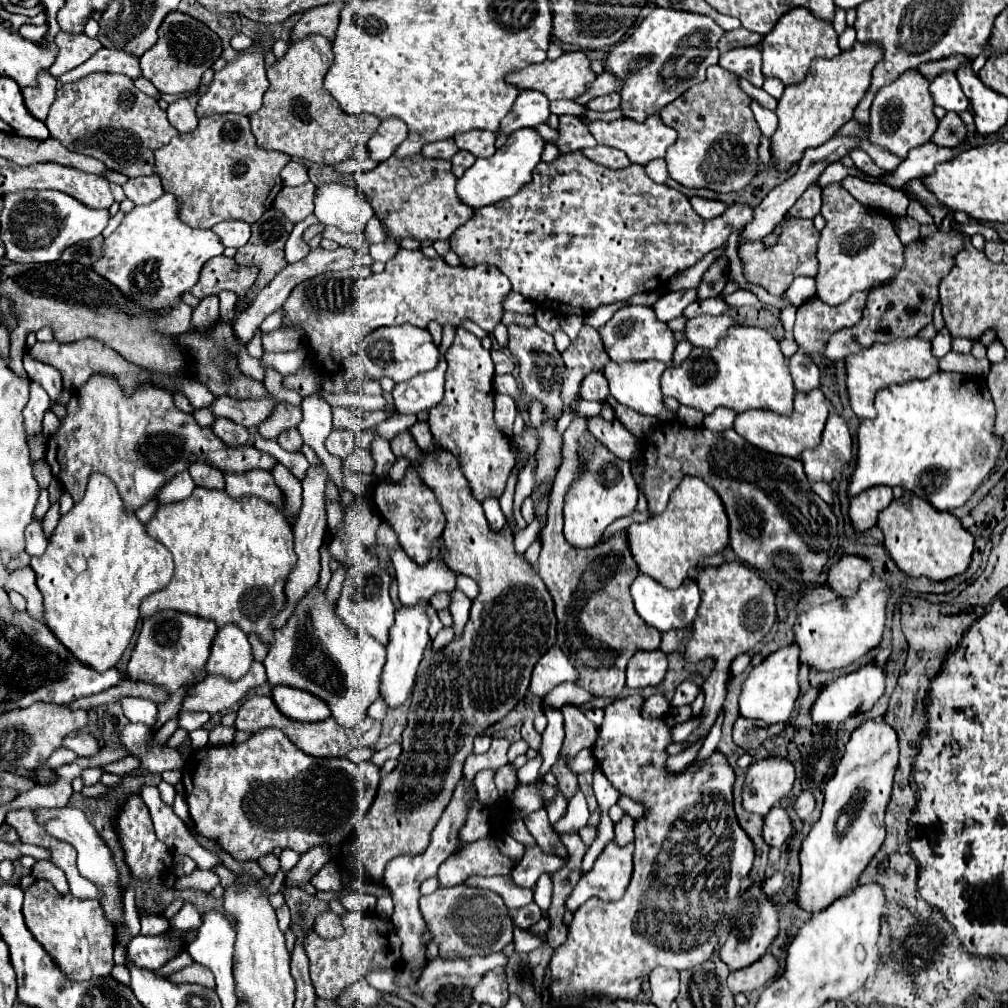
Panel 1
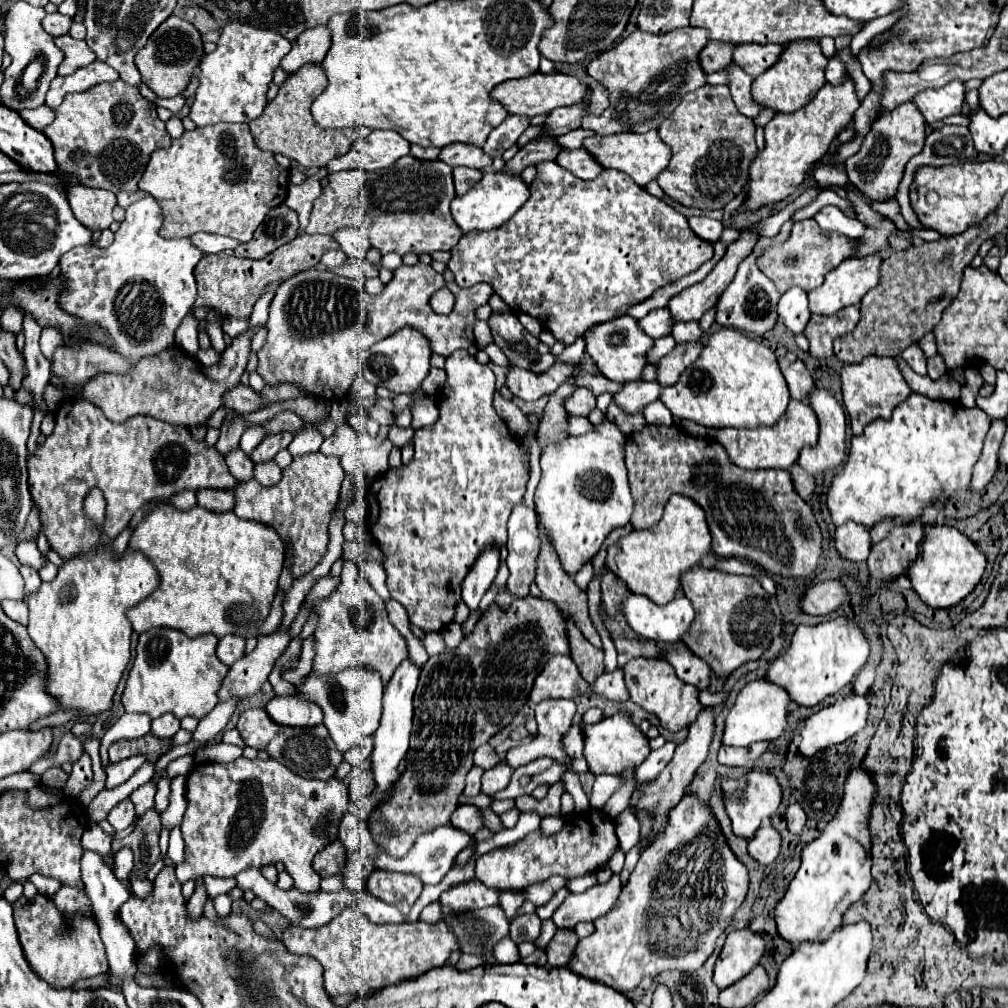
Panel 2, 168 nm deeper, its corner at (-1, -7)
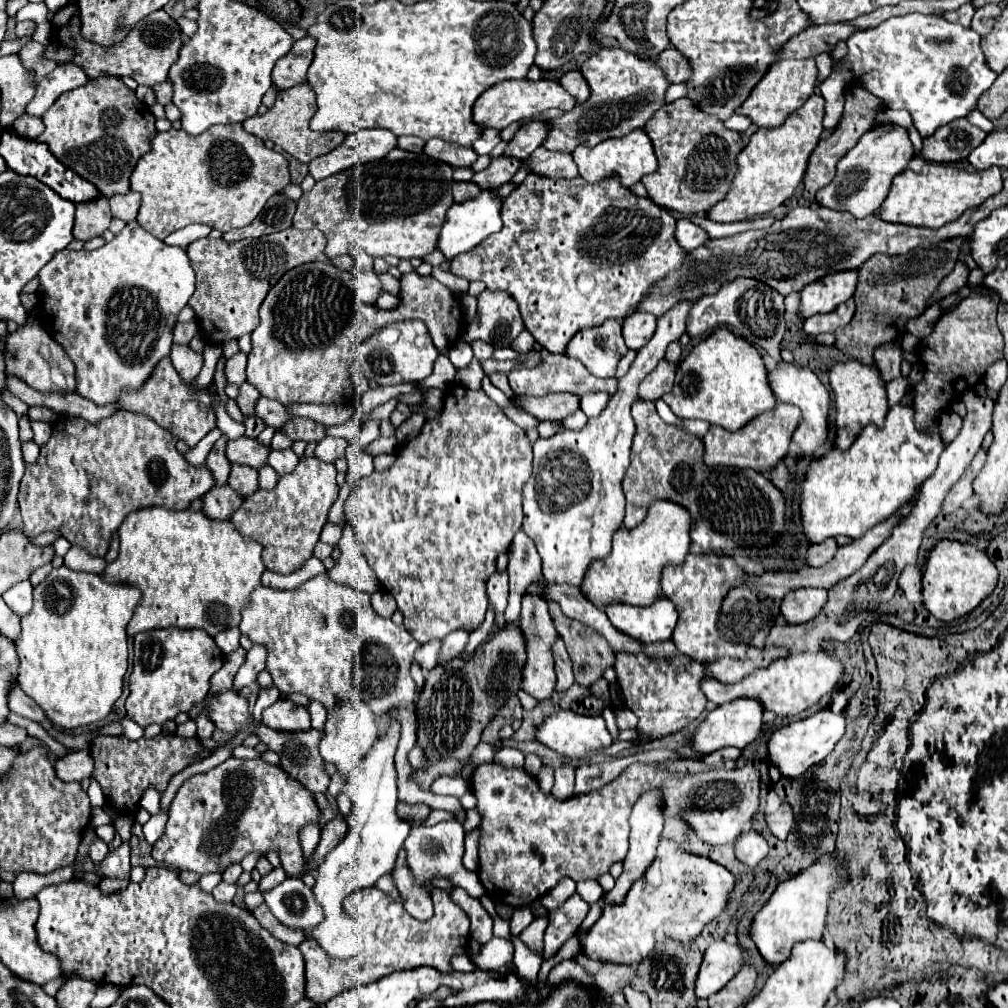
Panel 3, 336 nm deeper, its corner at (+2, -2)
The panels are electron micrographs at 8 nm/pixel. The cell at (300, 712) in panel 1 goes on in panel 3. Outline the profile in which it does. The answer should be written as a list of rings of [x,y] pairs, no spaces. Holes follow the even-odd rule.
[[[278,699],[262,713],[262,723],[278,731],[306,731],[310,729],[310,713],[290,699]]]

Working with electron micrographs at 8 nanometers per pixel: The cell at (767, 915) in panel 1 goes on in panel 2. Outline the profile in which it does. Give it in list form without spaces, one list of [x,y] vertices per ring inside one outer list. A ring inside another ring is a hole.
[[[749,928],[729,932],[725,946],[715,962],[713,982],[719,990],[735,984],[743,976],[747,976],[753,966],[761,960],[765,950],[765,942],[759,934],[751,932]]]

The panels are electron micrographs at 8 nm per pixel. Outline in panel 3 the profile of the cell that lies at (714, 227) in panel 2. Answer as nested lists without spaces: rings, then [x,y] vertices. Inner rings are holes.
[[[680,219],[678,221],[678,225],[676,225],[676,237],[678,237],[678,243],[686,251],[698,249],[700,245],[704,245],[708,241],[708,233],[698,223],[694,223],[690,219]]]

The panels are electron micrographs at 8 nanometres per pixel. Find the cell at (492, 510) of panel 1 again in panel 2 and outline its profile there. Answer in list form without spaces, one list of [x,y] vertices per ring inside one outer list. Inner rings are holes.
[[[489,546],[477,558],[473,570],[463,580],[463,602],[469,610],[477,610],[483,594],[489,590],[499,570],[499,550]]]

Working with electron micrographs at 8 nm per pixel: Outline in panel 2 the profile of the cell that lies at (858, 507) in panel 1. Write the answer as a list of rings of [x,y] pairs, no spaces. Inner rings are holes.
[[[847,522],[835,530],[835,548],[841,558],[865,562],[871,550],[869,530],[855,522]]]

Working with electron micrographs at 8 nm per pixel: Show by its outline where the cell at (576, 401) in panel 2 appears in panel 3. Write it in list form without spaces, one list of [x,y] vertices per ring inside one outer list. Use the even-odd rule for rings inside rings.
[[[550,393],[546,397],[516,397],[520,405],[540,421],[558,421],[580,409],[580,397],[574,393]]]

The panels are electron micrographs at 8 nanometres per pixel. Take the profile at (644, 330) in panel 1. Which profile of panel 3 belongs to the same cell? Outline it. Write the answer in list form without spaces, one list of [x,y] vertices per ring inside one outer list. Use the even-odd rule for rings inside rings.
[[[604,321],[598,329],[582,329],[566,347],[566,353],[578,357],[596,377],[614,377],[618,361],[626,351],[620,321]]]

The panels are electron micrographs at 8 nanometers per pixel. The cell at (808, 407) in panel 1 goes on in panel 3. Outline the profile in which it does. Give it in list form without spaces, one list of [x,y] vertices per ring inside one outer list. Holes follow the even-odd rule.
[[[778,403],[772,411],[766,411],[752,419],[746,427],[740,431],[728,431],[722,427],[710,427],[704,435],[704,461],[706,465],[728,465],[728,467],[748,467],[760,473],[770,473],[774,465],[778,465],[790,447],[792,433],[798,427],[798,421],[802,419],[802,413],[796,405],[790,403]]]

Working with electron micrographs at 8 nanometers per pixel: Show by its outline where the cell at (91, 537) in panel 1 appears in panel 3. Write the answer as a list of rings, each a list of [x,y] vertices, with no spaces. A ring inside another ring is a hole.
[[[66,565],[54,569],[40,585],[34,587],[34,607],[22,617],[22,635],[16,641],[20,657],[20,689],[32,697],[60,729],[76,729],[102,721],[116,699],[122,695],[122,677],[128,669],[126,625],[132,619],[142,591],[128,583],[110,583],[98,573],[74,571]]]

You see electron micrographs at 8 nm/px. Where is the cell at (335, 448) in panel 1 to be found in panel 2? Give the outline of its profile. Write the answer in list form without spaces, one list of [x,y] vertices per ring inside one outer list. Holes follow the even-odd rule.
[[[321,452],[305,454],[293,458],[291,466],[283,470],[279,484],[265,488],[255,478],[235,488],[235,508],[233,512],[243,520],[253,520],[271,526],[283,544],[291,544],[291,576],[299,578],[311,572],[323,554],[327,552],[327,524],[333,508],[339,502],[339,490],[345,472],[335,456],[323,456]]]

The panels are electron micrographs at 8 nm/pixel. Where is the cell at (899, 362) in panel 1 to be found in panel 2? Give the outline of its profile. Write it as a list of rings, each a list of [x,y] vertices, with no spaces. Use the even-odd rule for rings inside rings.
[[[867,356],[859,364],[843,366],[841,390],[843,390],[843,404],[845,404],[849,420],[851,420],[853,436],[859,436],[863,432],[863,428],[877,418],[889,420],[893,408],[911,394],[907,382],[903,380],[901,372],[899,372],[897,362],[893,358],[877,358],[877,356]]]

